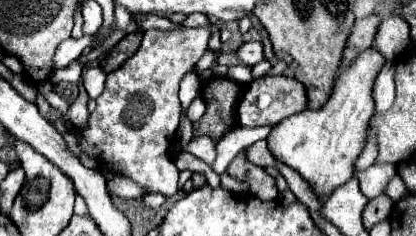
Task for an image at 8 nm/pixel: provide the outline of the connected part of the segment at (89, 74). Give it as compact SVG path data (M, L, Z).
M98 66L88 68L88 70L84 72L84 88L86 88L86 92L90 94L90 98L96 98L96 96L102 94L102 90L104 90L104 80L106 80L106 74L104 74Z

